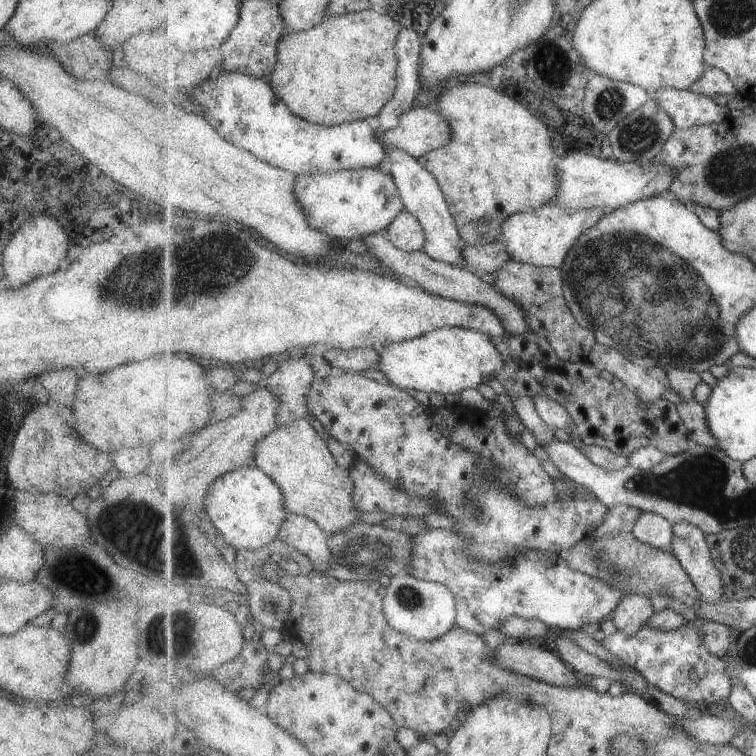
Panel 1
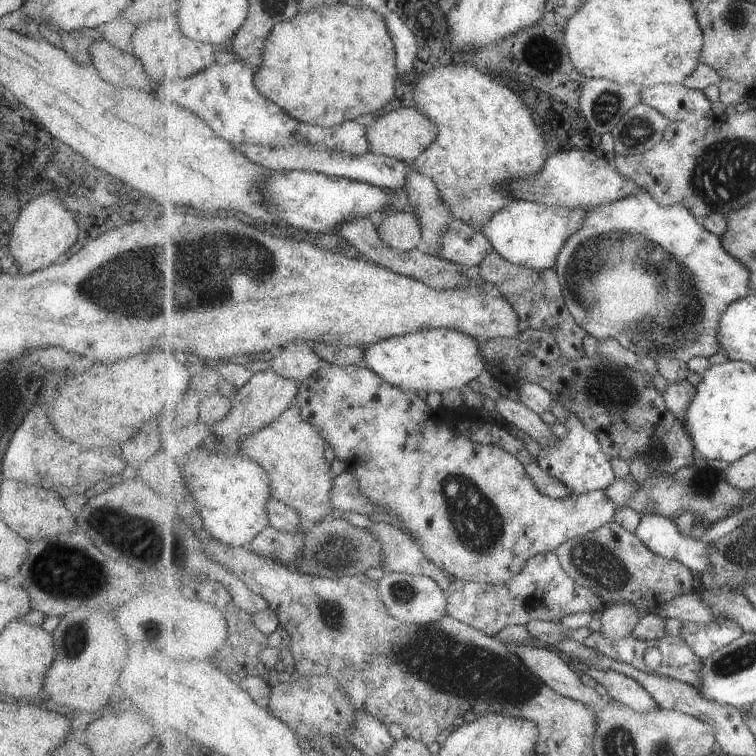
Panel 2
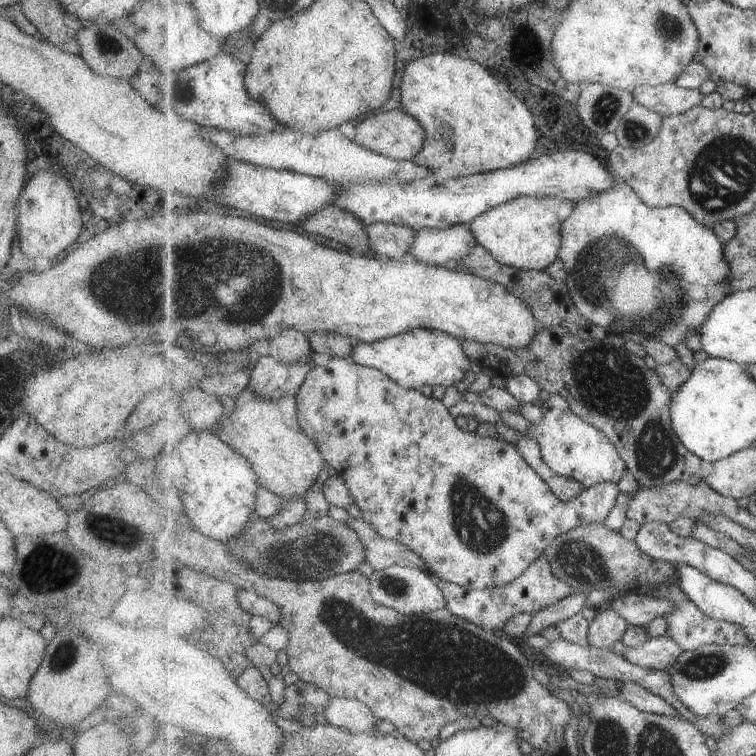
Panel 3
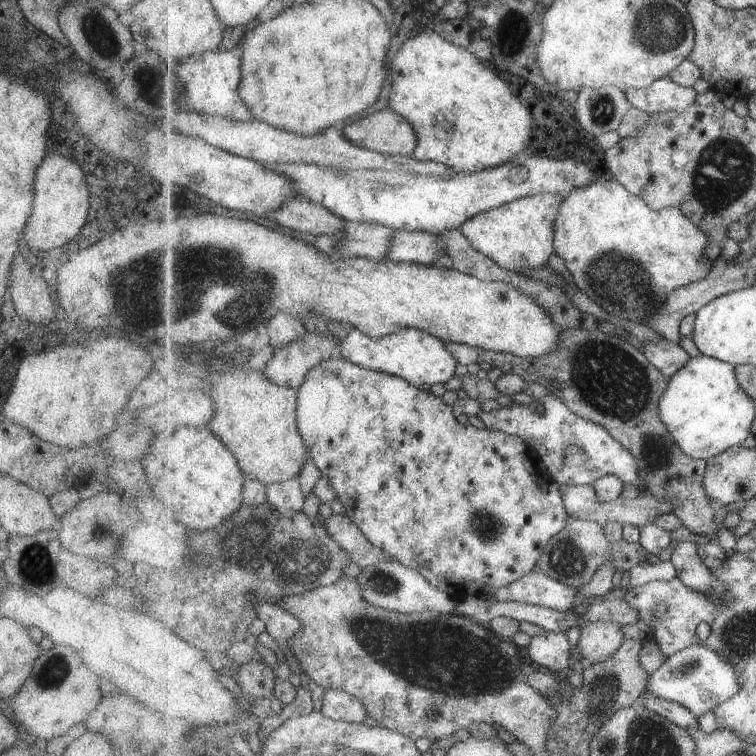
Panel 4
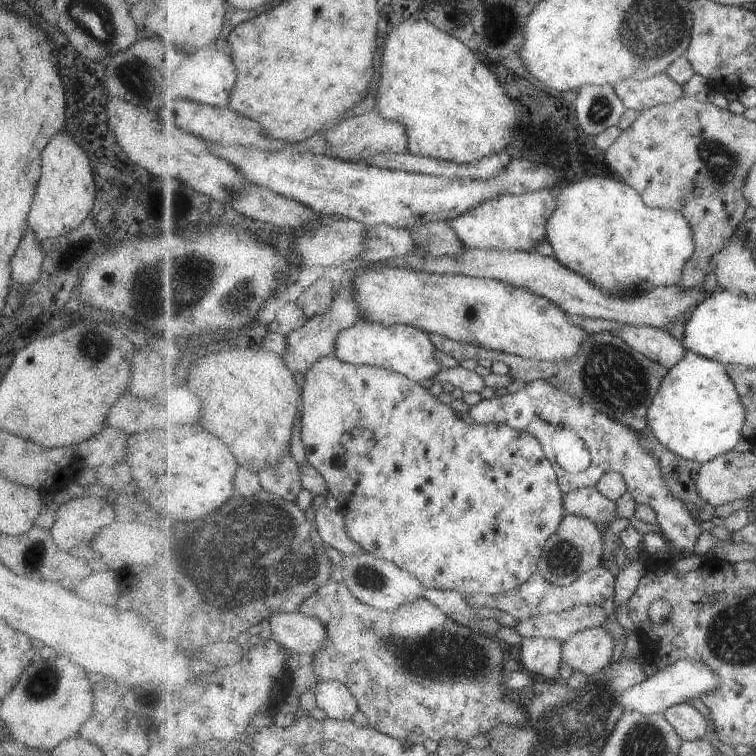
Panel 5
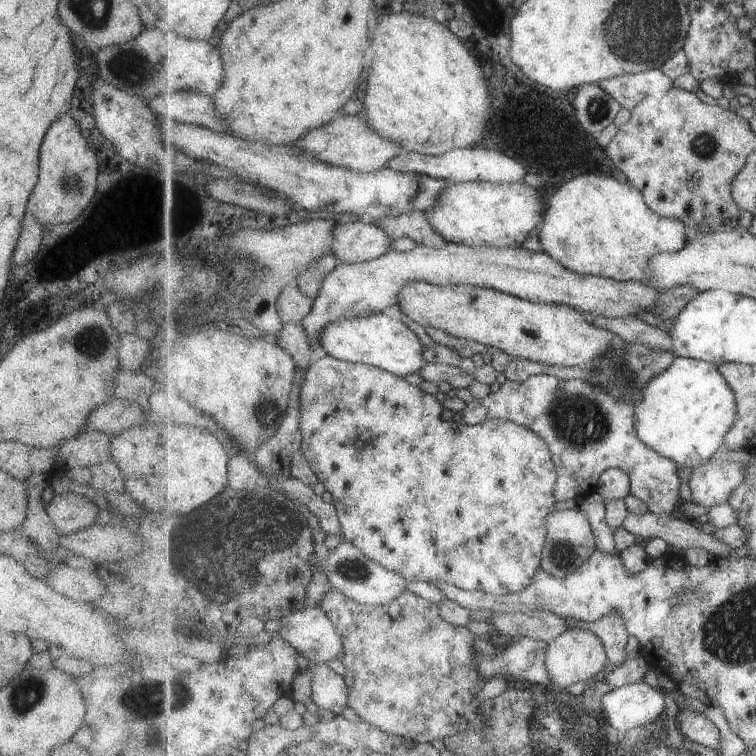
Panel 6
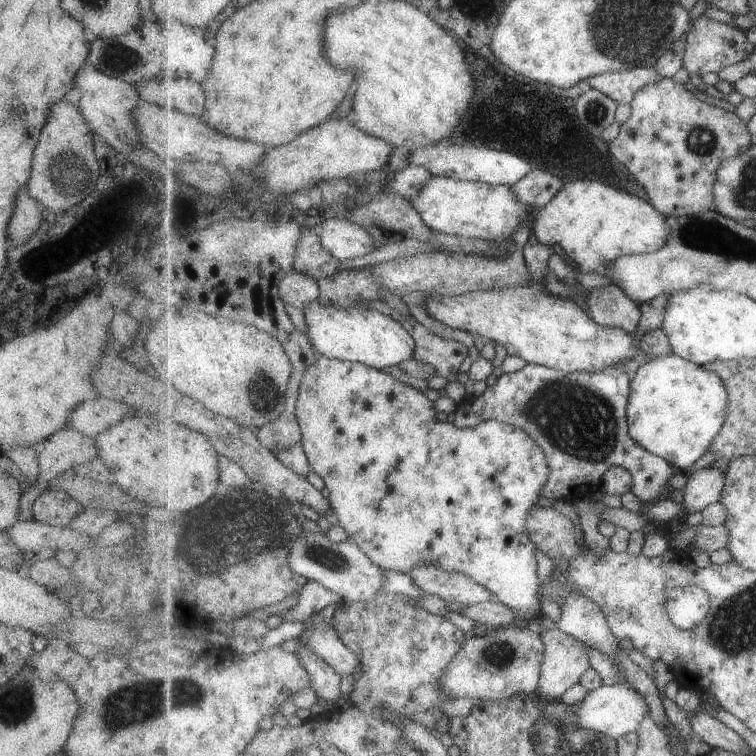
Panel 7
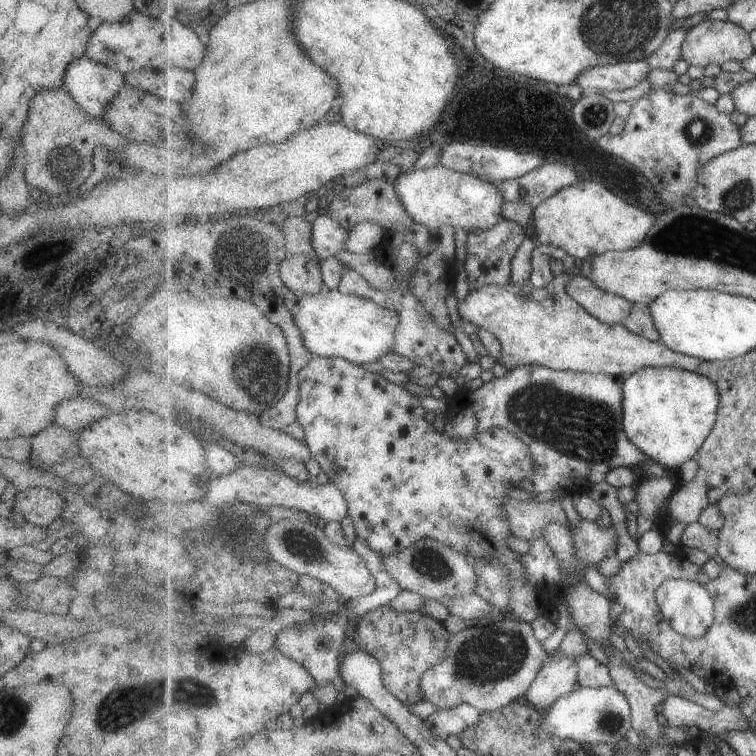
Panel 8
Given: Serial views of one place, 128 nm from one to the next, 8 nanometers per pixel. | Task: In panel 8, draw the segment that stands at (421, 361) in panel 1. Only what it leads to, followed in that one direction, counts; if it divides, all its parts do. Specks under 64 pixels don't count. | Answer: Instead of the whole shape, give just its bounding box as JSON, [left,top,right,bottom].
[292,289,399,365]

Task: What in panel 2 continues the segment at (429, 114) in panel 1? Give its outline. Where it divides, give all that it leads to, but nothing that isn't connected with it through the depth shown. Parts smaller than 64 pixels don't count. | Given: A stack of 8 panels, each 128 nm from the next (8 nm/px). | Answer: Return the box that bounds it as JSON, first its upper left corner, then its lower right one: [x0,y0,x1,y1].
[366,106,439,164]

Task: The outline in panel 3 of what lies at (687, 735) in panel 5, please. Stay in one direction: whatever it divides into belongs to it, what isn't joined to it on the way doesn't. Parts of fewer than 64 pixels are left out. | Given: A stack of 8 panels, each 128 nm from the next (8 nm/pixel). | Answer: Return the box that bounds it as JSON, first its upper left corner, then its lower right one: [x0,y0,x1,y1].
[620,681,679,716]

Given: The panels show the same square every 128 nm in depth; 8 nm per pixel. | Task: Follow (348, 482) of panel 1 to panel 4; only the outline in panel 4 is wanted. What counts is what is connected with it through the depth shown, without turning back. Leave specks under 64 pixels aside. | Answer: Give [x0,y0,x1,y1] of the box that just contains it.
[203,360,311,486]

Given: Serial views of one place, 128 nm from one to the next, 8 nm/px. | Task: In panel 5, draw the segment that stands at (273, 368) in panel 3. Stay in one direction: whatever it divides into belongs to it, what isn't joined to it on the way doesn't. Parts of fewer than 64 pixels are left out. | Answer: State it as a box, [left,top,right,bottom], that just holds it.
[281,246,723,374]

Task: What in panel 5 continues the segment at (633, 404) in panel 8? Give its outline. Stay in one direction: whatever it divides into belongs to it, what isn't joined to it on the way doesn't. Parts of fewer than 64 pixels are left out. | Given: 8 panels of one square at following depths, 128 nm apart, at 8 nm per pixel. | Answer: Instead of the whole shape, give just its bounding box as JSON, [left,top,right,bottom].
[646,350,746,464]

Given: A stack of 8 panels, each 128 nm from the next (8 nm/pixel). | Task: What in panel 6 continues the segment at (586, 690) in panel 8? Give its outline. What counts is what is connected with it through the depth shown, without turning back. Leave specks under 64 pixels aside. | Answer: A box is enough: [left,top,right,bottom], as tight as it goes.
[603,680,665,735]

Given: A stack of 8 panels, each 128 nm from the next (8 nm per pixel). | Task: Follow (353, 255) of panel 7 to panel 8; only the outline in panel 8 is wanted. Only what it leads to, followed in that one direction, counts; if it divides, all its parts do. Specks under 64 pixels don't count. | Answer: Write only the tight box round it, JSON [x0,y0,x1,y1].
[312,215,350,260]

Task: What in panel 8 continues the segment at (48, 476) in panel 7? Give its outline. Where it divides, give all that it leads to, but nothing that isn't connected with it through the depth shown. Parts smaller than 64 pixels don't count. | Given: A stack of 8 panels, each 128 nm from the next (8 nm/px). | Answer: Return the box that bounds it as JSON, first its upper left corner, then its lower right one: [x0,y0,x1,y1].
[30,423,79,468]

